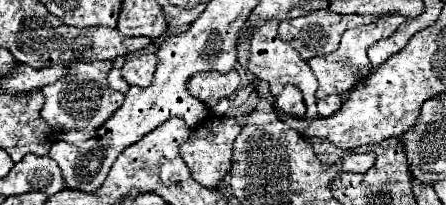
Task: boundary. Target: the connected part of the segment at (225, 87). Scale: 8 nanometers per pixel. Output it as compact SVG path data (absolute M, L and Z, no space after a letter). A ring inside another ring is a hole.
M206 71L206 73L198 73L190 79L188 83L188 91L204 101L208 107L216 105L216 101L220 97L228 97L232 95L240 85L240 77L236 71L228 71L228 73L218 73L218 71Z

